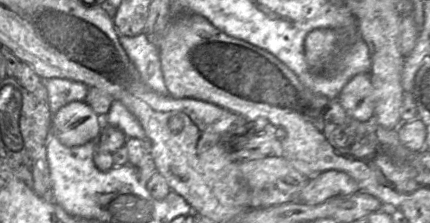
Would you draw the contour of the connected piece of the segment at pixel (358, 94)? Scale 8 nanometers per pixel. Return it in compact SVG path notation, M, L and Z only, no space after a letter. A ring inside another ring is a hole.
M369 73L353 76L337 97L345 112L359 121L367 121L374 114L374 89Z

